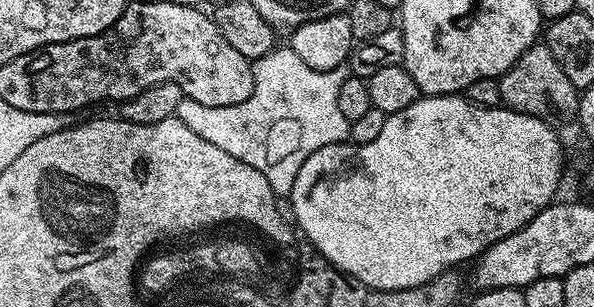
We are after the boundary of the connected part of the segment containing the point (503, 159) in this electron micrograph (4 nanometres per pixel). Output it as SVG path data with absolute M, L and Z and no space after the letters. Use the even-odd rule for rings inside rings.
M448 95L445 97L420 96L405 111L397 111L388 116L381 135L373 139L373 143L356 145L340 143L326 145L305 163L301 163L301 171L297 171L297 180L293 183L293 191L289 194L296 212L298 232L307 238L329 263L333 263L348 277L356 277L368 290L372 289L404 289L417 287L421 283L429 283L446 269L462 266L462 261L474 262L493 243L513 235L521 227L525 227L534 219L546 205L556 200L555 192L559 189L559 180L563 177L563 154L565 148L560 143L556 130L548 122L537 119L533 115L525 115L516 109L500 107L498 109L482 109L463 95Z

